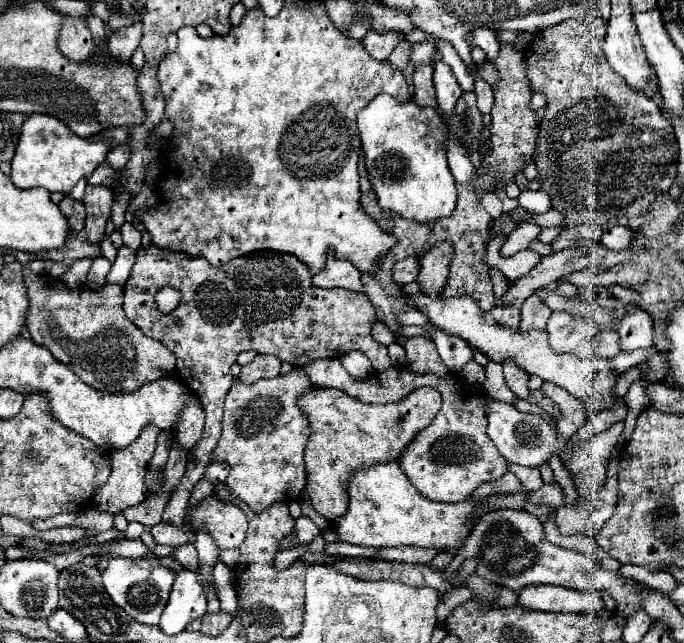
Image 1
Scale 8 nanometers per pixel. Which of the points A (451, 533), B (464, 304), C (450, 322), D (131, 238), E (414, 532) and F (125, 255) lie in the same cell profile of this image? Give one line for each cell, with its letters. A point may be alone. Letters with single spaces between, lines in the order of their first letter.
A E
B C
D
F

